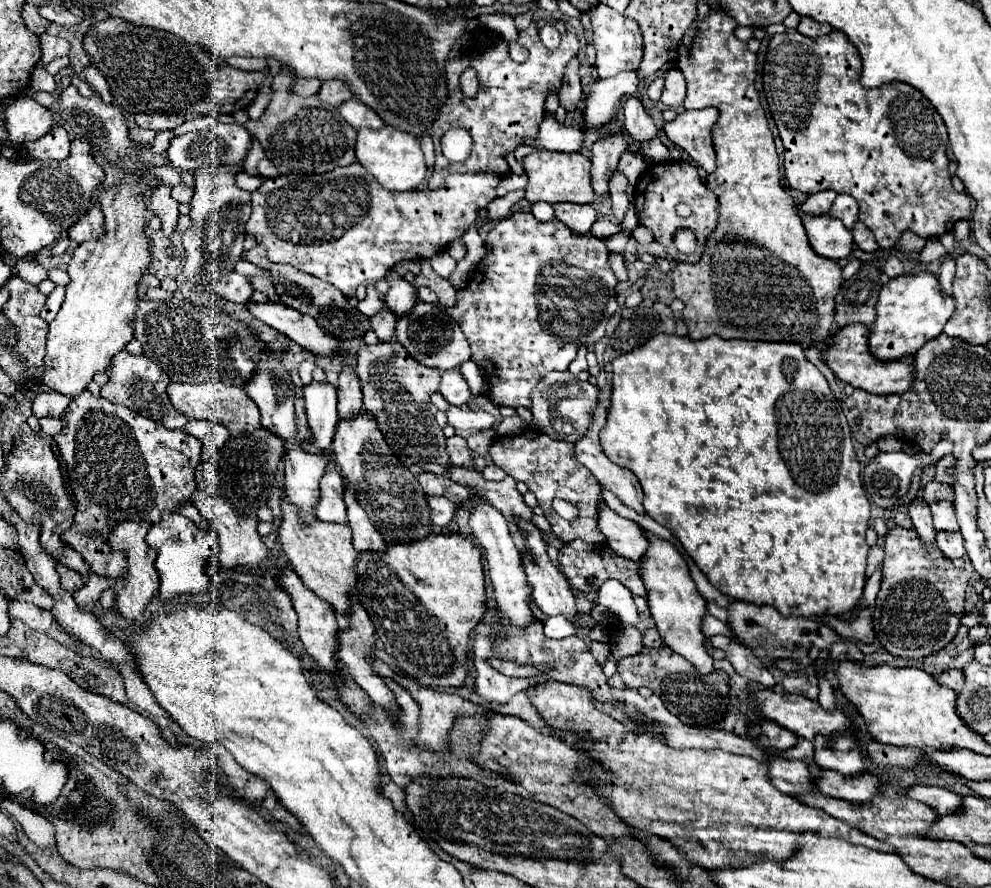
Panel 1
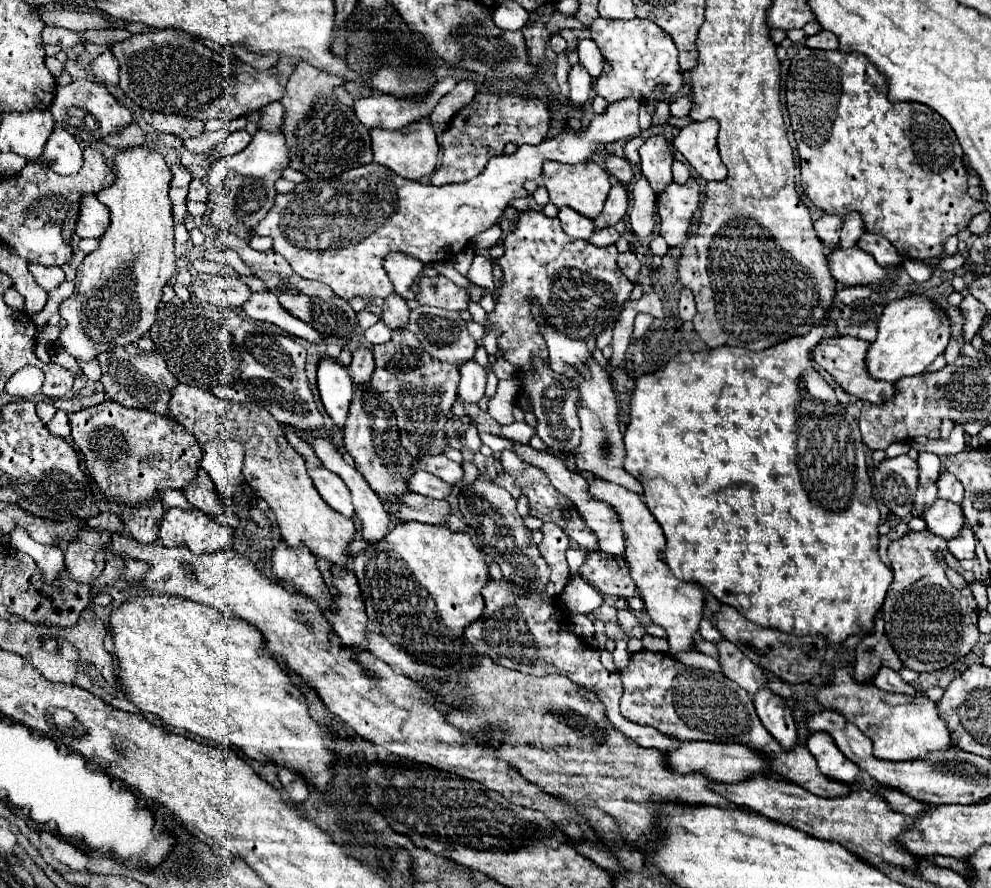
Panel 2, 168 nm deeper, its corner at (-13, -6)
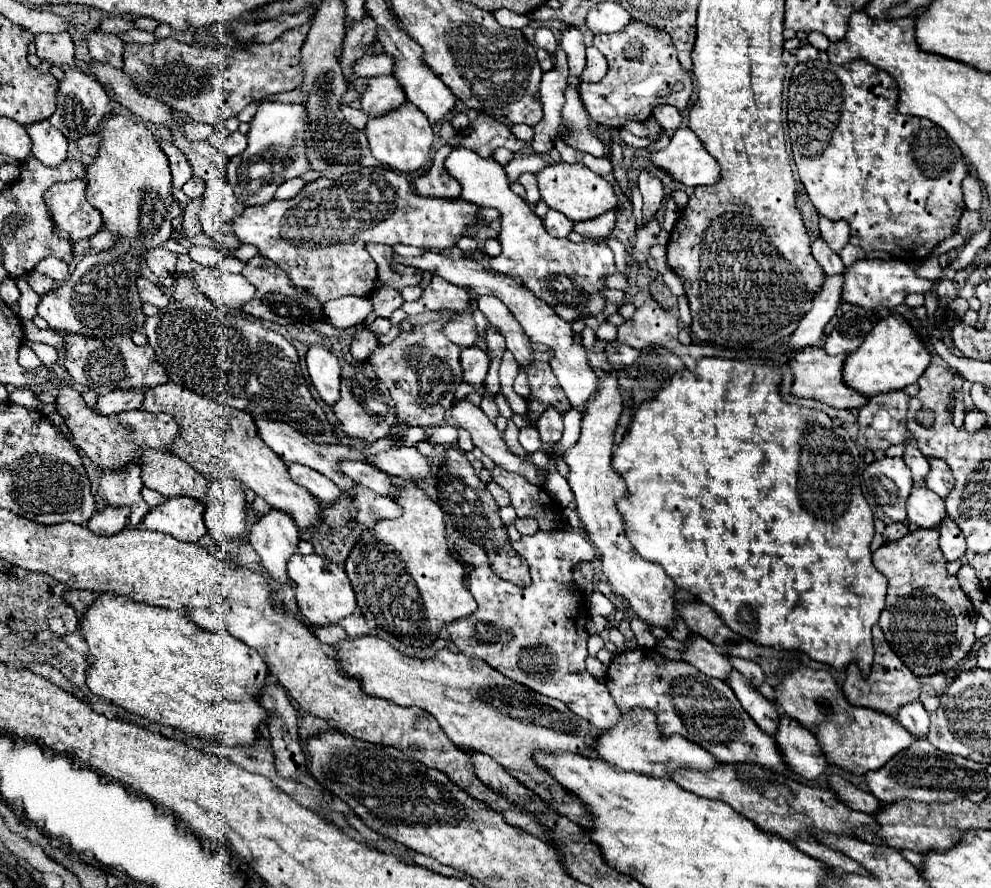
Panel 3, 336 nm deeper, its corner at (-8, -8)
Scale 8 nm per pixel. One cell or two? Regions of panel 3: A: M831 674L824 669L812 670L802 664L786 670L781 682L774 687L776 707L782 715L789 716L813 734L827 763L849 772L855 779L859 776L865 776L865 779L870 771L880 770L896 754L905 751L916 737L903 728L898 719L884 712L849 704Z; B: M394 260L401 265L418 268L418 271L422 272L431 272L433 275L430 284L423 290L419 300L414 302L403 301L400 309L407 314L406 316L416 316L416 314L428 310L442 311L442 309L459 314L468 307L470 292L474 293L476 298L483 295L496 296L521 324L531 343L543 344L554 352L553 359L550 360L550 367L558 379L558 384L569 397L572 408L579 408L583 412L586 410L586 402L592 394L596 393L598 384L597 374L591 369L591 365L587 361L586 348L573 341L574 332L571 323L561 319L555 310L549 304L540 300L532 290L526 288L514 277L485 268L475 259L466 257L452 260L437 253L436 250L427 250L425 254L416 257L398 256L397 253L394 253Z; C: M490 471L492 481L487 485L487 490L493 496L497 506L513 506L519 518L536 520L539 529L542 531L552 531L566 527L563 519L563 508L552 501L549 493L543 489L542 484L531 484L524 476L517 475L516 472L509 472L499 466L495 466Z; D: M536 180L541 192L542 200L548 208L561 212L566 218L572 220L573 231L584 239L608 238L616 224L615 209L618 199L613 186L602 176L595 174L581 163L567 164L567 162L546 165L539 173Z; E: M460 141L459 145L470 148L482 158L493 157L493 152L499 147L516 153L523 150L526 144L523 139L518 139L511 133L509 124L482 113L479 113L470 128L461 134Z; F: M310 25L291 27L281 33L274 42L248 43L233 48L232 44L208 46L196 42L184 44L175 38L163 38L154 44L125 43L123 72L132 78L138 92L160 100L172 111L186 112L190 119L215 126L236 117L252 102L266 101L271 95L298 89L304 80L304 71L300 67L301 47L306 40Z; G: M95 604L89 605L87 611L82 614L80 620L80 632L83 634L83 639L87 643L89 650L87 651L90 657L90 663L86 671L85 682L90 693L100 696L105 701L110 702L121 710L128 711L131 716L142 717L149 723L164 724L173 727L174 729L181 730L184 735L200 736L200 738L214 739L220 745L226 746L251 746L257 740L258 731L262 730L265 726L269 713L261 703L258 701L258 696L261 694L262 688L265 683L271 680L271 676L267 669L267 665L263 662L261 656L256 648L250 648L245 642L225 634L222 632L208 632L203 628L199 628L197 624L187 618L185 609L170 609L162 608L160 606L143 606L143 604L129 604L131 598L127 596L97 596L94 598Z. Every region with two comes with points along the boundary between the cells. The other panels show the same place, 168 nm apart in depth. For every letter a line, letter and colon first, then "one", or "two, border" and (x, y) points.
A: one
B: two, border (433, 275), (438, 275), (442, 279), (461, 286), (469, 292)
C: two, border (491, 481), (494, 481), (507, 492), (510, 504)
D: two, border (613, 210), (610, 209), (596, 217), (574, 223)
E: one
F: one
G: one

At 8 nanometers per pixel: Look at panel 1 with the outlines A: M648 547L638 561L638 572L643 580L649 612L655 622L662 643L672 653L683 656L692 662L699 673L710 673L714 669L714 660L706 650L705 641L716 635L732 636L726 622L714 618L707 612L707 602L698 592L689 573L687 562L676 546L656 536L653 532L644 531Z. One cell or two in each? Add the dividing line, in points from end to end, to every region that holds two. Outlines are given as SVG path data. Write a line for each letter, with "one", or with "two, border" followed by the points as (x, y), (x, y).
A: two, border (706, 613), (700, 620), (700, 631), (707, 639)

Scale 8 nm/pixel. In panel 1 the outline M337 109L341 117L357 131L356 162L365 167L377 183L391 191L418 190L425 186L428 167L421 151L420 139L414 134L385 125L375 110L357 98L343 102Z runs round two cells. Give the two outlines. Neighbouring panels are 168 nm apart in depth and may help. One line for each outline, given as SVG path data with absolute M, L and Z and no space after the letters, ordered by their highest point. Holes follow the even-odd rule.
M351 98L338 106L338 113L341 117L351 124L355 131L361 128L371 128L372 130L380 130L385 125L385 121L378 116L377 112L367 104Z
M394 126L380 130L361 128L357 131L355 144L356 162L373 175L377 183L391 191L409 191L423 188L428 178L428 167L421 151L420 139Z

